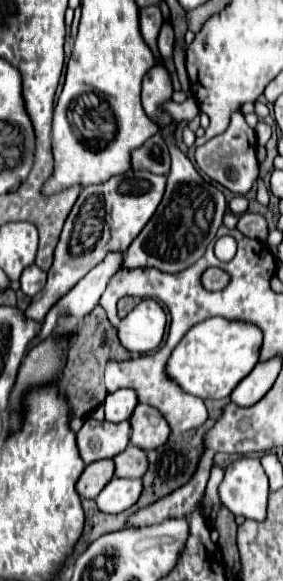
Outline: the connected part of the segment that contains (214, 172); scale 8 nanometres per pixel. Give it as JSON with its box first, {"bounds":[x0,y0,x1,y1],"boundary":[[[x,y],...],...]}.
{"bounds":[195,113,259,195],"boundary":[[[231,113],[229,127],[225,129],[225,133],[213,137],[195,151],[195,163],[209,179],[217,181],[219,185],[223,185],[233,193],[245,195],[259,177],[259,163],[255,157],[255,149],[257,149],[255,131],[245,123],[241,113]]]}

